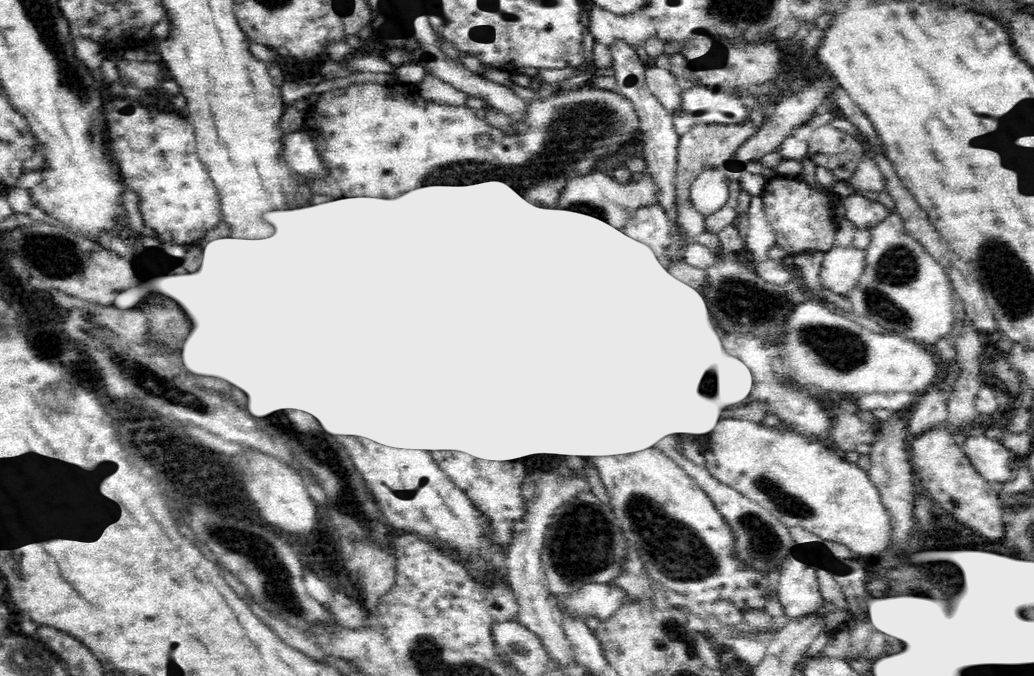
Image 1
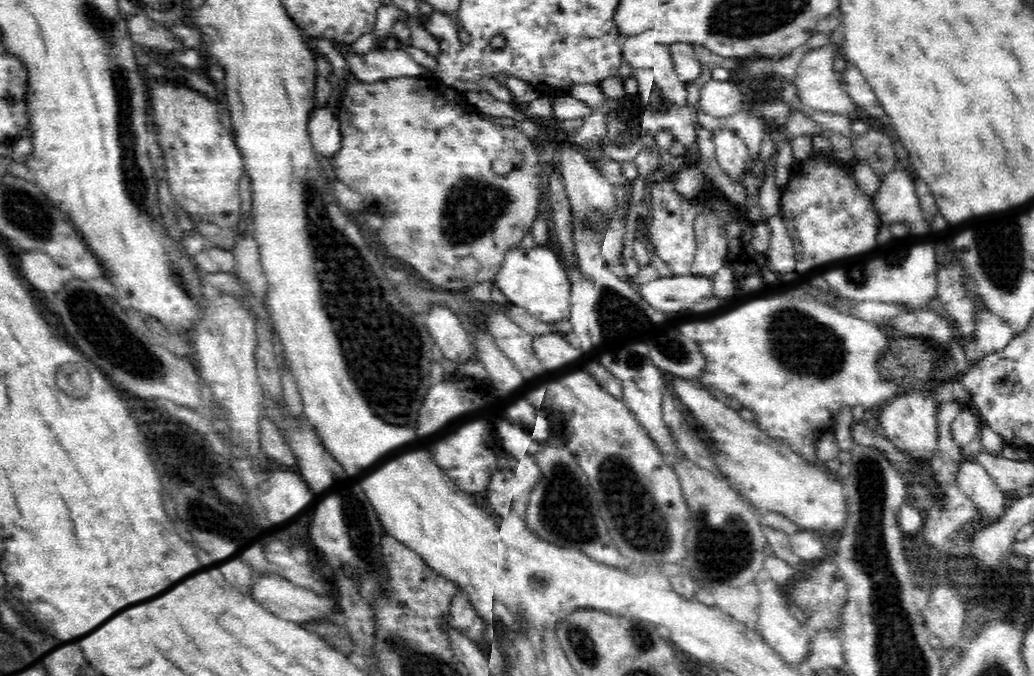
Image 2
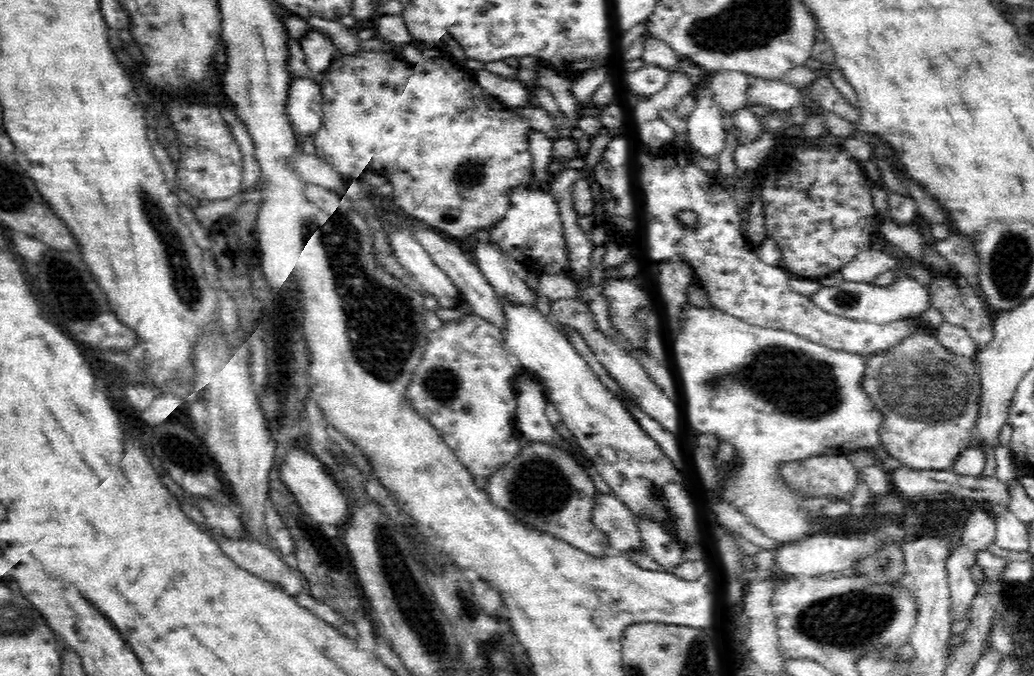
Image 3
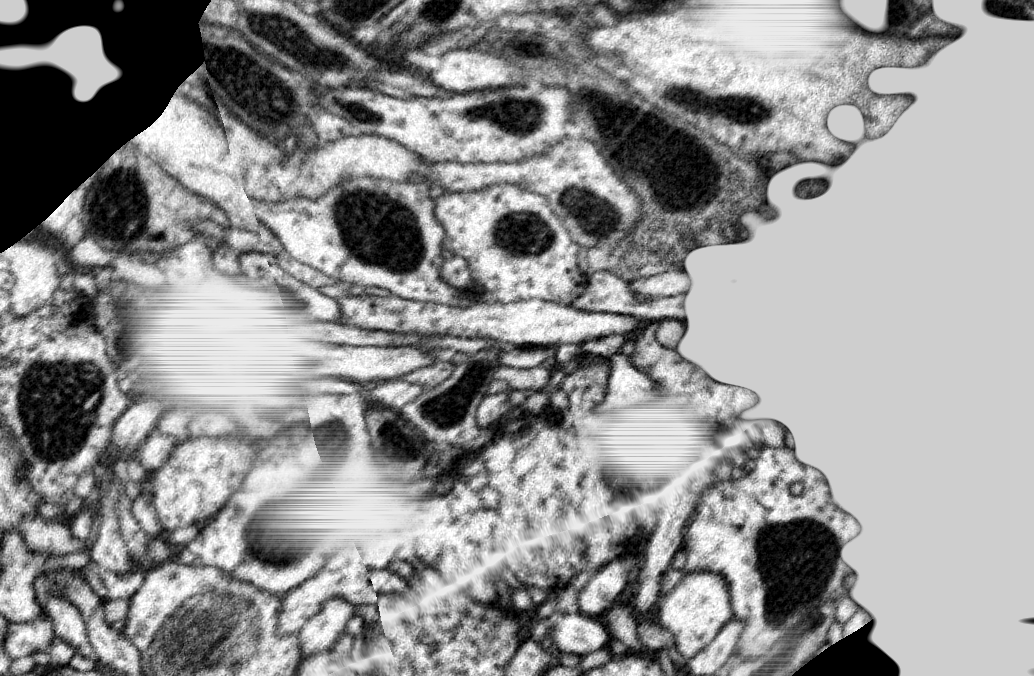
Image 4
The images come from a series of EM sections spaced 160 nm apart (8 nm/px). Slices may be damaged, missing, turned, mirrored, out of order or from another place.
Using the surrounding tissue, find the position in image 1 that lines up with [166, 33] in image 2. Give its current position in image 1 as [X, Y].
[130, 58]

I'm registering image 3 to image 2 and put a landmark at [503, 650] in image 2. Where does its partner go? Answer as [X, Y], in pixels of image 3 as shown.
[535, 665]

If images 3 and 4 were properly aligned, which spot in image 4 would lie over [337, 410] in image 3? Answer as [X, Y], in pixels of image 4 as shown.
[558, 138]

